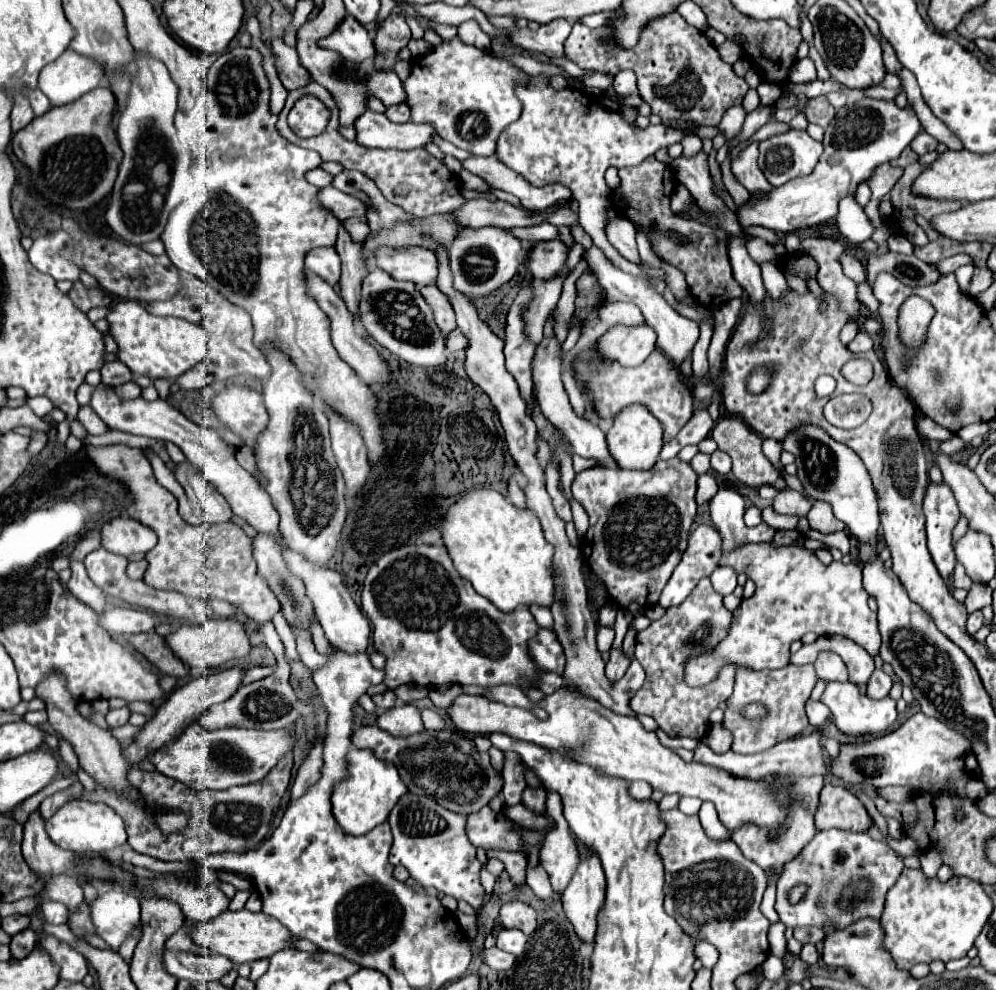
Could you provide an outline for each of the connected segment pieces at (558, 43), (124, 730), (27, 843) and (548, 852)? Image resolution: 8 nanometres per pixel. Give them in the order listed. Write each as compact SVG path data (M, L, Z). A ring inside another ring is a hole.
M491 17L489 21L499 29L509 29L511 35L513 35L511 39L515 43L523 45L525 49L541 51L551 59L565 57L563 43L571 33L571 23L565 21L565 19L557 19L557 21L547 23L547 25L541 25L537 31L529 31L527 27L517 29L515 19L511 19L511 17Z
M127 723L117 729L109 729L111 734L123 745L130 744L134 737L140 732L141 727L135 727Z
M33 811L25 823L25 839L23 839L23 857L29 863L31 869L35 869L45 881L55 873L71 871L77 863L77 853L59 849L53 845L53 841L47 837L43 829L43 817L37 811Z
M548 792L546 807L557 826L551 837L545 839L541 849L541 867L547 871L553 891L563 893L579 865L579 851L575 839L569 833L569 825L563 817L561 798L557 793Z

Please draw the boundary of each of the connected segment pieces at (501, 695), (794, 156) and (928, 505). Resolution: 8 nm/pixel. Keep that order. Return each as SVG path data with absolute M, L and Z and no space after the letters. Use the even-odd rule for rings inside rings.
M489 685L489 687L485 687L483 697L493 699L493 701L499 701L499 703L505 703L505 705L517 705L517 707L533 709L539 719L545 719L547 717L547 713L543 709L539 709L533 701L529 701L523 695L523 691L519 687L515 687L515 685Z
M789 131L773 135L759 143L759 165L767 181L775 187L809 175L823 153L823 143L807 135L807 131Z
M929 483L923 499L923 513L927 517L927 547L941 573L949 577L955 567L955 553L951 547L951 531L959 521L959 507L953 491L945 483Z

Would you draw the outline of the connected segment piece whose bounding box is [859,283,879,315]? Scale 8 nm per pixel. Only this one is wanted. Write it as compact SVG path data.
M863 283L863 285L859 285L859 301L873 313L873 315L877 315L877 309L879 309L879 301L875 299L875 295L871 293L871 289L867 287L867 283Z

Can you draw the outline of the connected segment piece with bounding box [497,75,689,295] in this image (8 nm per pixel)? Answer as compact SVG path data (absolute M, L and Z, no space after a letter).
M527 75L527 85L517 85L515 93L523 103L523 113L517 123L503 129L497 141L497 159L509 169L517 171L535 187L547 183L563 183L573 191L573 199L579 203L579 223L591 236L609 261L619 265L621 271L643 277L649 285L663 295L665 281L649 277L641 267L621 257L607 241L607 207L611 205L611 189L605 183L607 167L629 167L639 165L643 159L653 155L657 149L679 143L689 131L671 129L665 125L649 125L647 129L633 127L621 117L619 111L609 111L599 105L599 97L579 89L553 89L549 75Z

